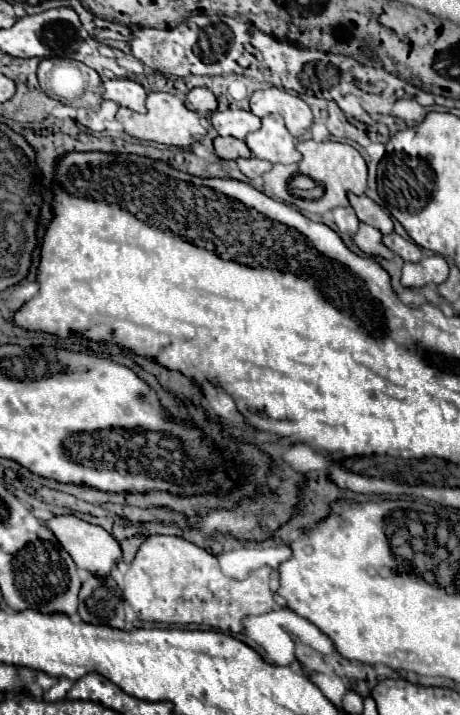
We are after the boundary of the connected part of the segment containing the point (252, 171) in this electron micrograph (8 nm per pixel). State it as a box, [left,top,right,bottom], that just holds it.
[236,157,272,179]

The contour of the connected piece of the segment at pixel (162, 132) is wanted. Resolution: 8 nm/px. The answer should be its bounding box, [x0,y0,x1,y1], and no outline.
[116,93,206,147]

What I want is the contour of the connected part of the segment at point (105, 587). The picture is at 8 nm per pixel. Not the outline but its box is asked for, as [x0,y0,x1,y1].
[80,575,126,629]

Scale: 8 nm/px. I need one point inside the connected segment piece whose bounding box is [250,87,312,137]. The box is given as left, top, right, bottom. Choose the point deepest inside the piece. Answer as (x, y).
(298, 117)

